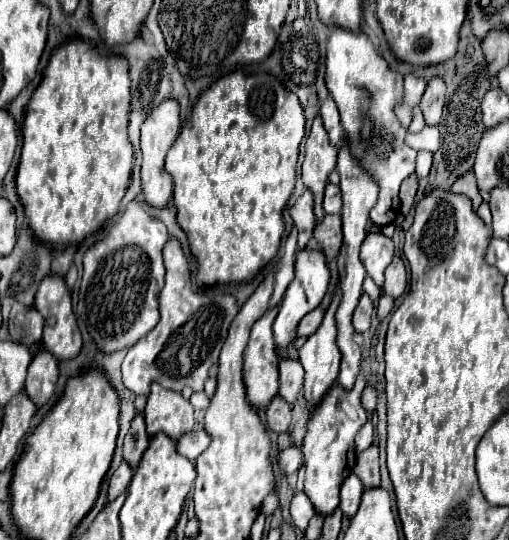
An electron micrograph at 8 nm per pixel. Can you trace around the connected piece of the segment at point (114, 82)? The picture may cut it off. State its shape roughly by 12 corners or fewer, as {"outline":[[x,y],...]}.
{"outline":[[54,50],[16,192],[60,248],[118,212],[134,162],[126,58]]}

